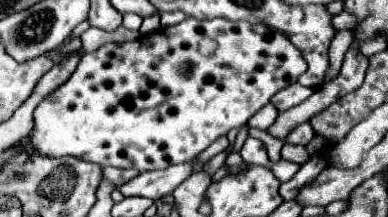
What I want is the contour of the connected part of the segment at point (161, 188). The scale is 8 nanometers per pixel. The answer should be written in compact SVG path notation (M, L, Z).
M192 159L188 163L174 165L168 169L144 171L144 173L136 175L134 179L130 179L128 183L124 183L120 187L120 191L124 197L150 197L154 201L162 199L162 197L170 195L194 171L196 163L198 163L198 159Z

